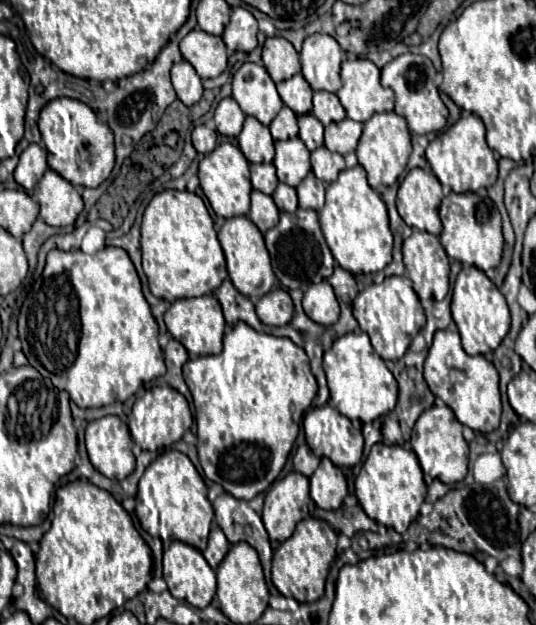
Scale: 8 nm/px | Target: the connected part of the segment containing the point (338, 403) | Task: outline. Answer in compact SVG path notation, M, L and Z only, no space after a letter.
M346 334L334 340L332 348L324 354L324 372L330 391L328 404L351 421L369 423L394 410L398 398L396 380L386 368L384 360L372 348L368 334Z

